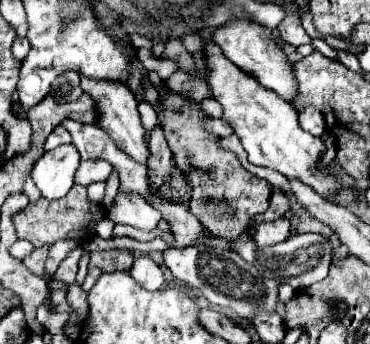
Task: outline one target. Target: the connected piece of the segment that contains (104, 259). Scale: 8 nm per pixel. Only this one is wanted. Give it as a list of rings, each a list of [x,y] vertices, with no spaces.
[[[119,249],[93,251],[91,253],[91,263],[89,263],[89,273],[87,273],[87,279],[81,287],[85,291],[89,291],[103,273],[129,271],[131,265],[133,265],[133,255],[129,251],[119,251]]]

